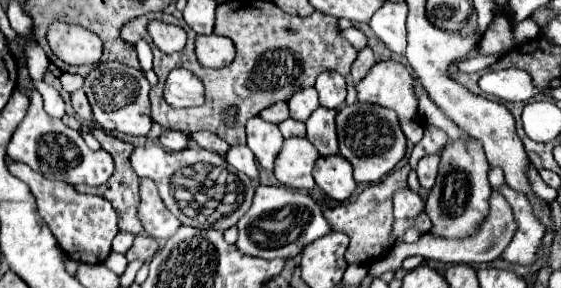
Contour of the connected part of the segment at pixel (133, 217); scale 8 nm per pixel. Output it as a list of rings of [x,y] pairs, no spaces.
[[[99,128],[91,130],[91,134],[95,136],[95,140],[101,144],[103,150],[107,150],[107,152],[113,154],[113,158],[115,158],[115,172],[101,186],[77,186],[77,190],[83,192],[83,194],[97,194],[97,196],[107,198],[113,204],[113,208],[115,208],[115,212],[119,216],[119,230],[127,230],[127,232],[139,234],[141,232],[141,222],[139,222],[139,216],[137,216],[137,206],[139,206],[139,176],[135,174],[135,170],[131,170],[131,164],[129,164],[129,156],[131,156],[133,144],[123,142],[123,140],[111,136],[111,134],[105,134]]]

